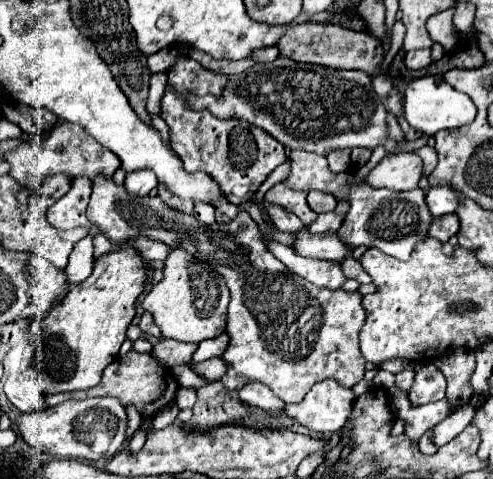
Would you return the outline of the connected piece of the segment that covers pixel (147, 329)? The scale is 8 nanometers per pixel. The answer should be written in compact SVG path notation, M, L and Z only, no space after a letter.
M144 312L144 316L142 316L142 320L140 320L138 326L140 326L140 330L144 334L150 334L150 336L160 338L160 328L154 324L154 320L152 320L152 316L148 316L148 312Z

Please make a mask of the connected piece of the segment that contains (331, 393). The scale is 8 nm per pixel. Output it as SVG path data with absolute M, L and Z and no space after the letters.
M326 378L318 382L302 402L288 404L284 414L296 418L312 432L334 434L346 424L354 398L356 394L352 392L352 388L338 384L334 378Z

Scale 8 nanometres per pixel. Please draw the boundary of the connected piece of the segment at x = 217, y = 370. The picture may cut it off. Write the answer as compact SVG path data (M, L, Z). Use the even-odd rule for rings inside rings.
M210 358L210 360L204 360L204 362L190 362L190 368L198 376L202 376L204 380L220 380L222 374L226 372L224 360L220 360L220 358Z

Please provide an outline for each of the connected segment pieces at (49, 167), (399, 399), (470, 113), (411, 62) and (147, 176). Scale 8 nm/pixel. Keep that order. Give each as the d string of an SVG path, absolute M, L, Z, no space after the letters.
M62 122L56 128L52 128L42 142L28 140L12 148L10 152L4 154L4 160L10 164L8 174L26 190L38 190L42 182L54 174L64 174L70 180L78 176L94 180L96 176L112 178L112 174L120 168L120 160L114 156L114 152L92 140L78 124L68 124L68 122Z
M392 386L390 390L390 400L396 412L396 418L404 422L404 434L416 444L432 426L436 426L440 420L444 420L448 414L453 412L452 407L448 406L444 400L442 402L432 402L424 406L412 406L408 402L408 396Z
M420 76L410 80L404 90L402 104L404 104L404 118L408 120L408 124L422 130L428 136L434 136L440 130L464 126L472 122L472 118L476 116L476 106L470 100L470 96L454 90L450 84L444 82L442 76Z
M410 50L406 52L406 58L404 58L404 64L408 70L424 70L430 66L430 62L432 62L430 50Z
M138 170L126 174L126 190L134 196L146 196L158 184L152 170Z

